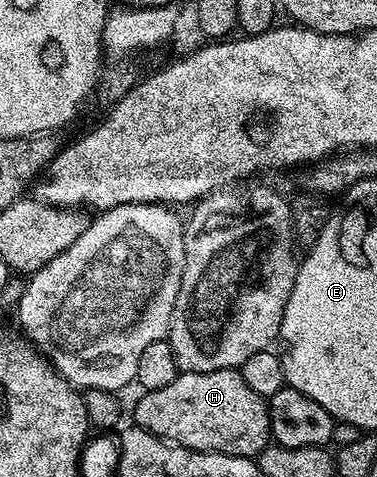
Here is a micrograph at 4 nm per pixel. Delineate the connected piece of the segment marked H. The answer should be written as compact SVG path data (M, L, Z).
M242 370L185 371L169 381L165 390L144 392L141 397L135 407L136 426L181 447L258 457L272 442L268 400L245 385Z

